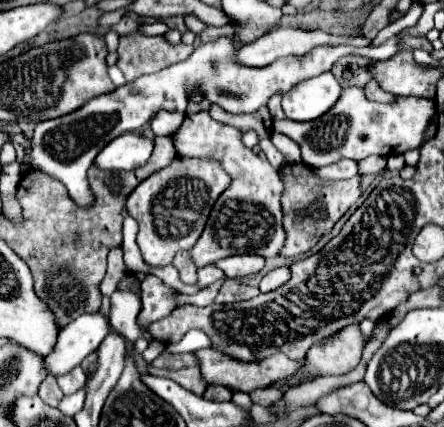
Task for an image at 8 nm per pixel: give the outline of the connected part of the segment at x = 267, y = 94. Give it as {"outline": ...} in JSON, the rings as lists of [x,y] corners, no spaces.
{"outline":[[[220,36],[214,42],[208,42],[192,52],[192,56],[184,62],[172,64],[160,74],[142,76],[130,84],[124,84],[122,88],[116,88],[110,94],[102,94],[86,102],[80,110],[40,122],[34,130],[32,138],[32,168],[40,168],[46,174],[58,178],[72,200],[80,208],[92,206],[92,190],[86,178],[88,168],[92,166],[96,154],[116,136],[124,132],[134,132],[140,126],[144,126],[158,110],[170,110],[170,112],[185,113],[190,92],[200,92],[210,104],[220,106],[228,114],[252,114],[258,108],[266,106],[268,100],[274,94],[288,94],[296,84],[320,76],[322,72],[328,72],[332,64],[350,54],[352,46],[332,46],[324,44],[316,50],[310,50],[304,56],[292,56],[292,58],[280,58],[268,66],[252,68],[238,64],[234,60],[234,38],[232,36]]]}

